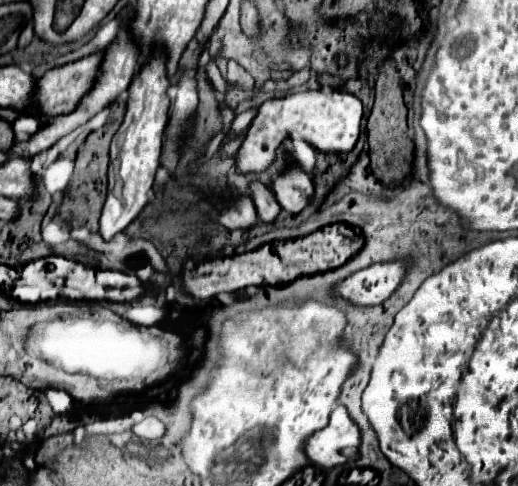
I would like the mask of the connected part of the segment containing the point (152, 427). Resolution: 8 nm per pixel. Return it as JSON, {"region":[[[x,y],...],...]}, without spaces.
{"region":[[[144,418],[144,422],[138,422],[134,426],[134,434],[144,440],[160,440],[166,434],[166,430],[158,418]]]}

